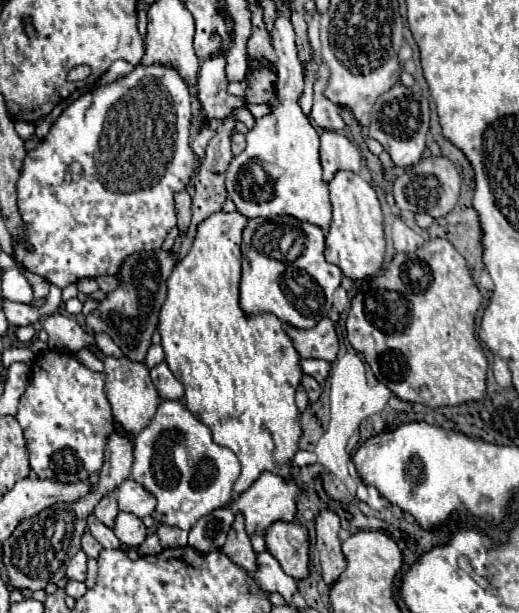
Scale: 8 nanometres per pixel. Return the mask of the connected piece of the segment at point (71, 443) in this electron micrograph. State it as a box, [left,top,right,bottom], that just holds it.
[17,351,113,481]

